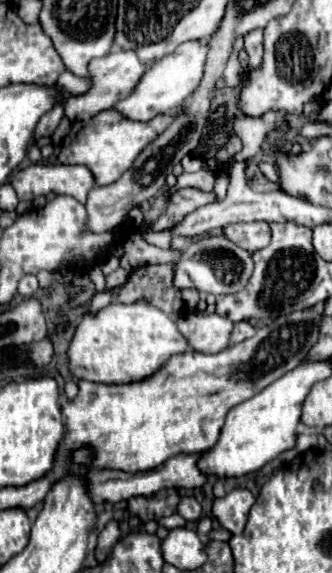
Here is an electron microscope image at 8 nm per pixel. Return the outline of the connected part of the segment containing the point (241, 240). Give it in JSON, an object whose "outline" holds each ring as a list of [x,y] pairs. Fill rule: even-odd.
{"outline":[[[262,221],[234,223],[222,227],[222,235],[238,247],[244,247],[248,253],[256,253],[270,243],[270,225]]]}

